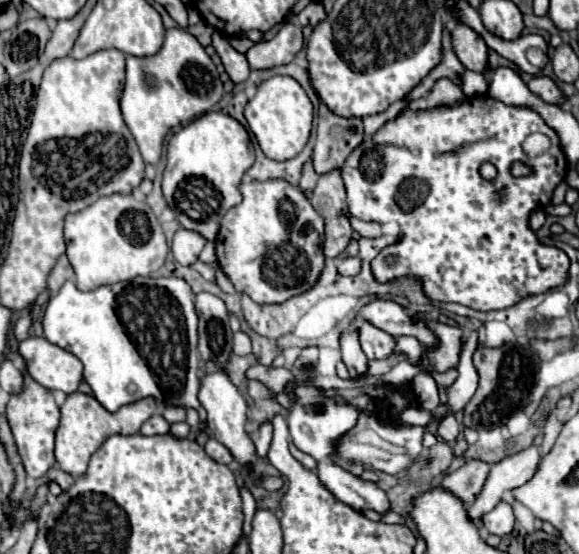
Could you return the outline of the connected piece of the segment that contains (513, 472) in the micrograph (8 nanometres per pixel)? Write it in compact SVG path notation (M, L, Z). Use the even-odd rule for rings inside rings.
M532 445L528 449L522 449L514 455L504 457L502 461L494 463L490 467L490 475L484 483L482 493L468 507L470 519L480 519L484 513L488 513L496 507L496 503L502 499L502 495L506 491L526 483L534 475L534 471L538 467L538 461L540 461L540 453Z

